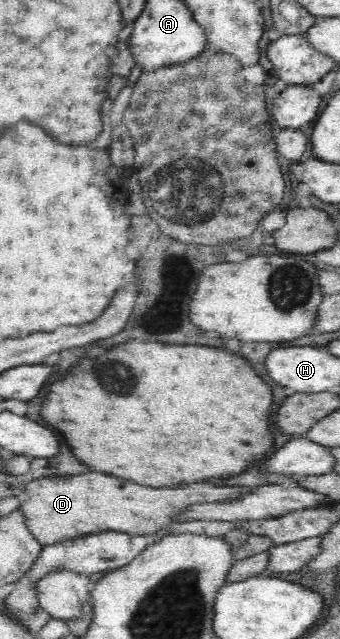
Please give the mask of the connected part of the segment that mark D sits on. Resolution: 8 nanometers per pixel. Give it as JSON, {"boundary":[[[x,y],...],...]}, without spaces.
{"boundary":[[[91,471],[91,473],[85,473],[85,475],[63,475],[63,477],[55,477],[55,479],[51,479],[51,477],[47,476],[30,479],[26,483],[23,493],[19,496],[20,502],[17,510],[22,513],[24,524],[29,530],[29,533],[42,545],[42,547],[47,547],[49,545],[63,543],[63,541],[69,541],[69,539],[77,539],[77,537],[81,537],[81,535],[99,533],[101,531],[120,531],[137,535],[163,533],[165,527],[175,525],[176,519],[174,519],[174,515],[177,512],[180,512],[179,509],[183,509],[186,505],[228,500],[229,498],[236,498],[245,492],[246,488],[237,487],[236,485],[234,487],[229,487],[225,485],[213,485],[213,483],[183,483],[183,485],[171,485],[171,487],[167,487],[167,485],[163,485],[163,487],[145,487],[145,485],[135,485],[135,483],[131,483],[131,481],[125,483],[125,481],[117,479],[117,477],[111,477],[111,475],[105,475],[105,473],[99,473],[99,471]]]}

